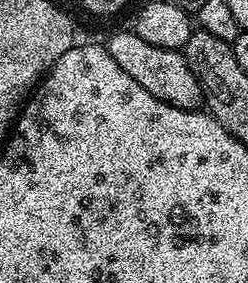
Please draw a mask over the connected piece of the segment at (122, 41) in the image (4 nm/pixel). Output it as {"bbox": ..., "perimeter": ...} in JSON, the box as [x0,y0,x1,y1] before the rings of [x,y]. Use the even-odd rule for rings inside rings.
{"bbox":[105,31,203,109],"perimeter":[[[133,31],[127,33],[115,33],[108,41],[105,48],[109,55],[113,55],[113,63],[125,71],[125,75],[133,75],[153,99],[161,99],[173,107],[182,109],[199,109],[203,105],[203,92],[201,83],[197,83],[197,75],[189,67],[189,63],[183,58],[182,52],[169,47],[153,47],[153,43],[145,43],[141,35]]]}

